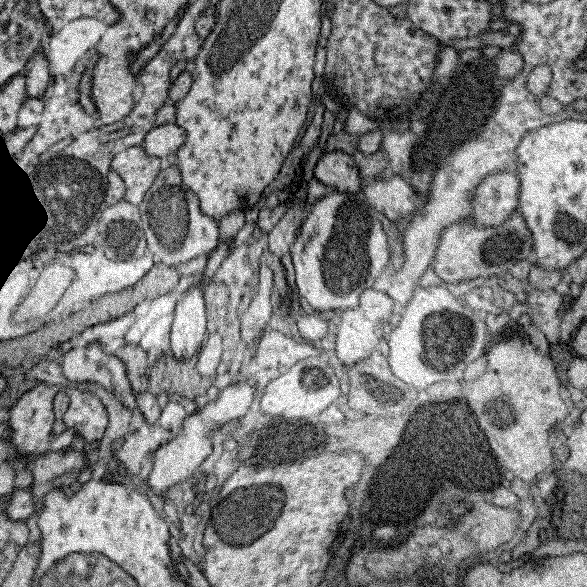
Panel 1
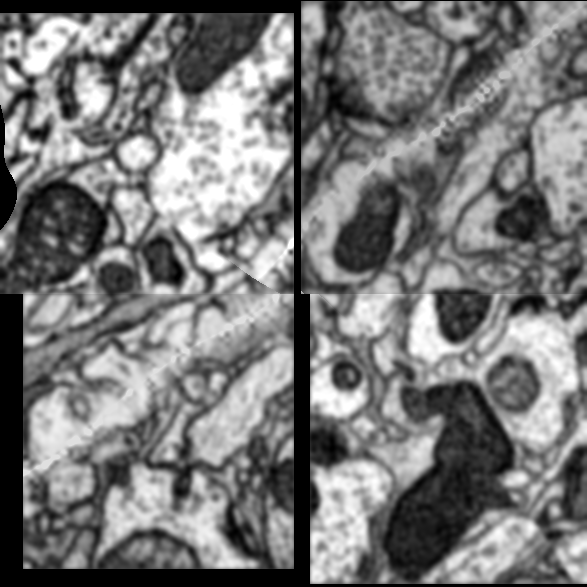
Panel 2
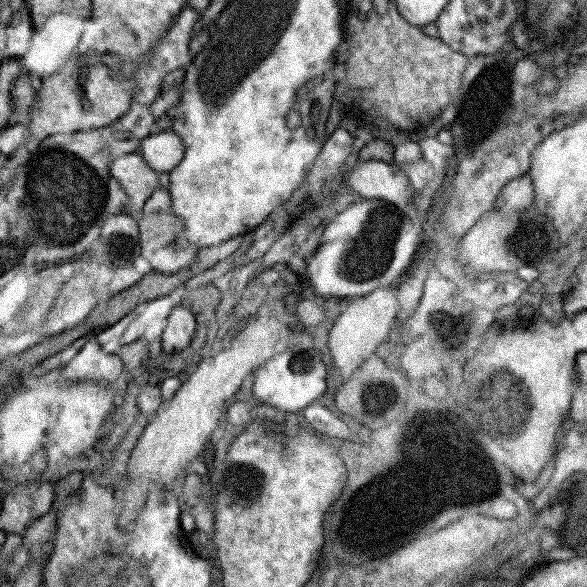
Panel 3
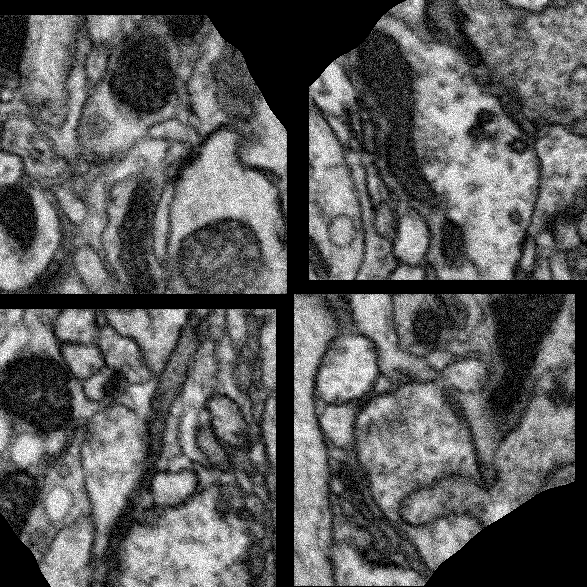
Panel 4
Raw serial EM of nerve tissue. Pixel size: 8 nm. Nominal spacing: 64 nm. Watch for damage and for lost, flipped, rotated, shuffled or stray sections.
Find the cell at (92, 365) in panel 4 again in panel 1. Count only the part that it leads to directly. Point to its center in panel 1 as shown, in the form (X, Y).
(116, 192)

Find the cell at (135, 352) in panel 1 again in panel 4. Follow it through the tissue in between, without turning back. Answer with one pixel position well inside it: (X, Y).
(207, 440)

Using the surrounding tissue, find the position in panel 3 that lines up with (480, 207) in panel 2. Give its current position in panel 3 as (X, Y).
(481, 232)

